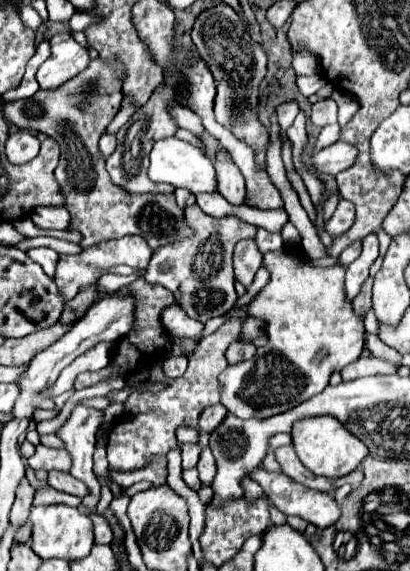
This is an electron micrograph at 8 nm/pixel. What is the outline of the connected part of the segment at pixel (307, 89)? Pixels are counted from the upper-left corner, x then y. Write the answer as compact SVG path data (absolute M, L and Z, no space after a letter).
M297 76L295 84L303 96L311 96L323 86L323 80L321 80L321 76L315 76L315 78L313 76Z

